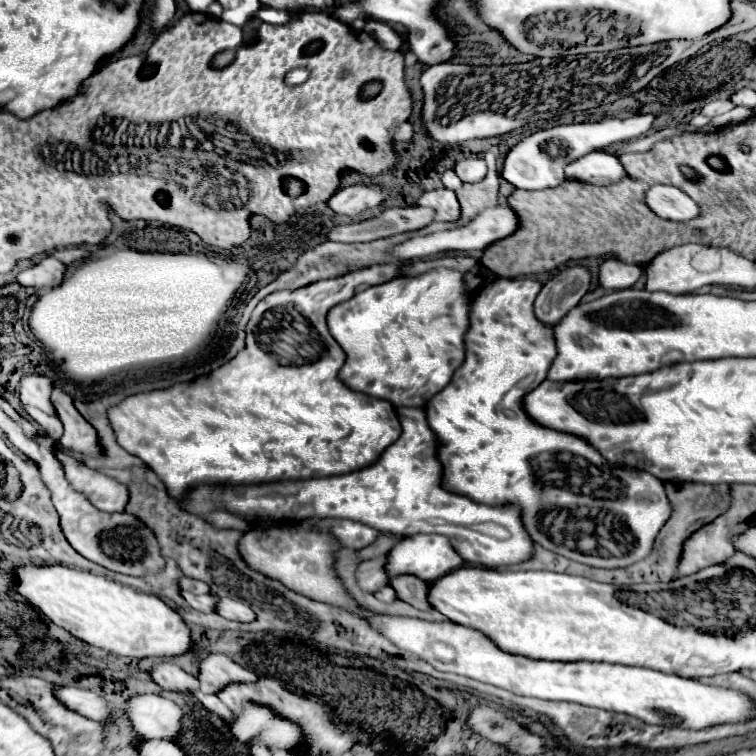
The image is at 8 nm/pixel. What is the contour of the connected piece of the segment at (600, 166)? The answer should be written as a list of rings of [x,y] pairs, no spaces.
[[[608,152],[586,154],[566,168],[568,180],[580,180],[580,182],[598,184],[598,186],[614,184],[622,176],[624,176],[622,164],[618,162],[616,156],[612,156]]]

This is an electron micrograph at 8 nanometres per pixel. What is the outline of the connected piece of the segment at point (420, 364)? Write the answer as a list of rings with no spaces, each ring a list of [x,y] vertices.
[[[438,268],[416,278],[394,278],[392,282],[356,294],[348,302],[336,304],[328,312],[328,328],[346,352],[340,380],[344,380],[348,388],[388,400],[396,408],[426,406],[428,398],[448,384],[448,378],[464,360],[464,332],[468,328],[470,296],[462,294],[462,290],[462,272]]]

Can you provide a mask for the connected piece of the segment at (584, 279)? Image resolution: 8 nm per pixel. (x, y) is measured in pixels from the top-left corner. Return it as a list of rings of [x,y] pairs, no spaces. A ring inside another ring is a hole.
[[[574,266],[556,274],[544,284],[534,302],[536,318],[546,324],[558,324],[588,292],[590,272],[586,268]]]

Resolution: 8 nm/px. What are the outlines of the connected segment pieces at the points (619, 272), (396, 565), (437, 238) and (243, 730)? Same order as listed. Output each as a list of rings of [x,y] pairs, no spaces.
[[[608,258],[598,268],[598,286],[606,290],[632,288],[638,280],[638,266],[626,264],[616,258]]]
[[[416,534],[416,536],[408,536],[402,542],[398,542],[390,552],[386,552],[386,564],[384,564],[384,572],[388,576],[388,584],[402,574],[412,574],[420,580],[424,580],[426,584],[436,582],[438,578],[442,578],[444,574],[460,568],[464,562],[462,558],[458,558],[458,554],[454,552],[454,548],[450,546],[448,538],[438,536],[438,534]]]
[[[498,204],[492,206],[488,210],[484,210],[480,216],[476,216],[472,222],[468,222],[466,226],[460,228],[452,228],[452,230],[442,230],[442,232],[434,232],[428,236],[416,236],[410,238],[398,246],[392,248],[390,256],[400,260],[400,262],[410,262],[410,260],[418,260],[418,258],[428,258],[434,256],[438,252],[472,252],[472,250],[486,250],[490,244],[504,240],[508,236],[512,236],[516,230],[520,228],[520,216],[516,214],[516,210],[512,210],[510,204]]]
[[[246,704],[244,712],[228,722],[232,734],[240,740],[250,744],[252,740],[262,740],[266,746],[276,748],[296,748],[304,750],[300,744],[300,732],[294,724],[280,720],[268,708]]]

